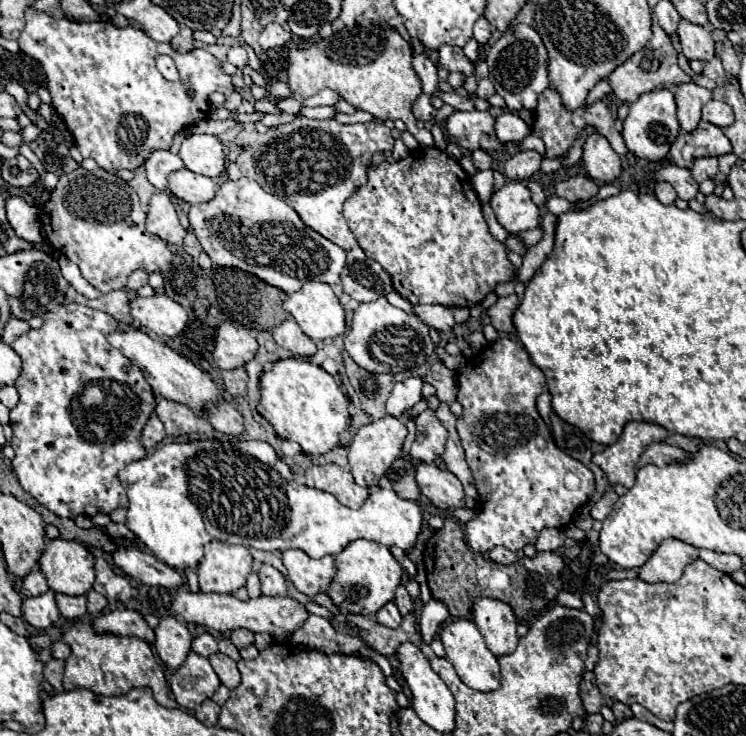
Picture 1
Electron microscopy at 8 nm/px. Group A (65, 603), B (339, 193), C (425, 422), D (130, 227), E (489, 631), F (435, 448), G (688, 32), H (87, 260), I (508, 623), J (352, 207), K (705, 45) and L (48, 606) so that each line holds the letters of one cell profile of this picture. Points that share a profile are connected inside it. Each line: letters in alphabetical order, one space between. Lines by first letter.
A
B
C F
D H
E I
G K
J
L

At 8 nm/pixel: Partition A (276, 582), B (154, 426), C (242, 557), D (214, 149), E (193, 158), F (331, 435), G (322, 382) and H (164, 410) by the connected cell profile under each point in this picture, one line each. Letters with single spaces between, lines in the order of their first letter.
A
B
C
D E
F G
H

